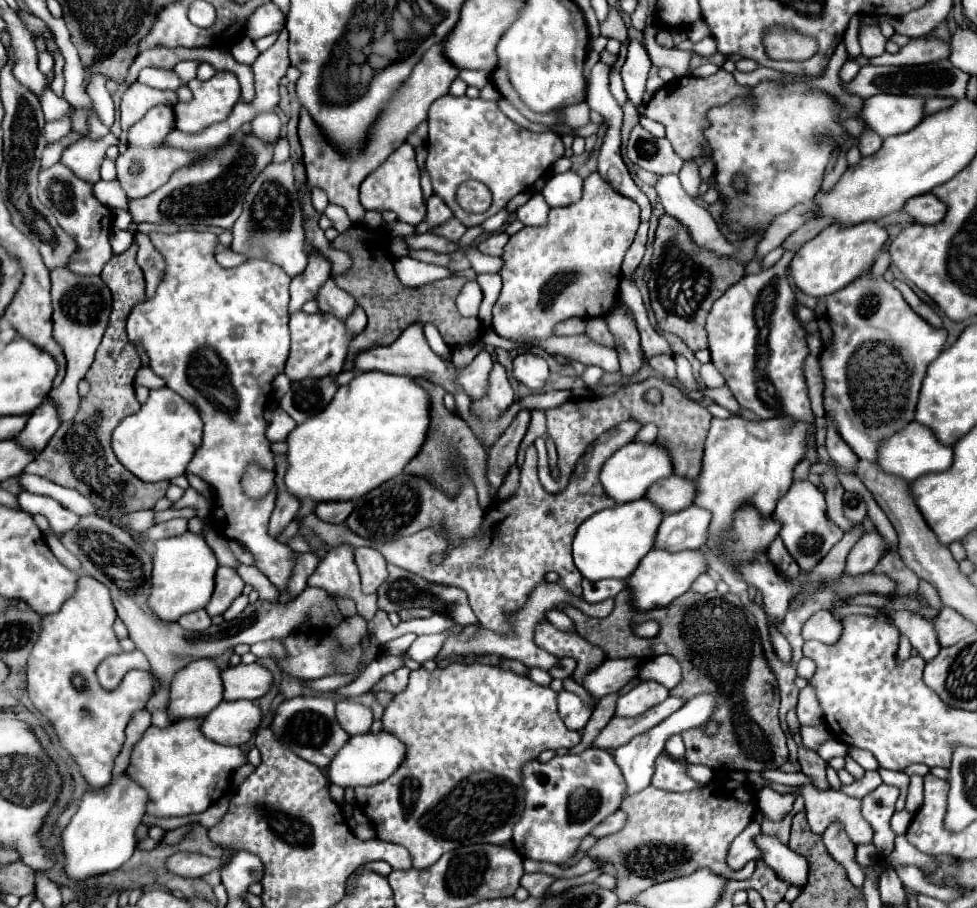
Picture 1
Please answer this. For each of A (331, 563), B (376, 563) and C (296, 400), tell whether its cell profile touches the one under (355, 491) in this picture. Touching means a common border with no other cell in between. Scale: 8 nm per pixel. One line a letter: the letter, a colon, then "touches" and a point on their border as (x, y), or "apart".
A: apart
B: apart
C: touches (322, 409)

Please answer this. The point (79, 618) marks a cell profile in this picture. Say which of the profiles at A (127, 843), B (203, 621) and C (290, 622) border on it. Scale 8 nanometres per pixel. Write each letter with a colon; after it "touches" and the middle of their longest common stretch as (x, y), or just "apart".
A: touches (106, 784)
B: apart
C: touches (107, 589)

